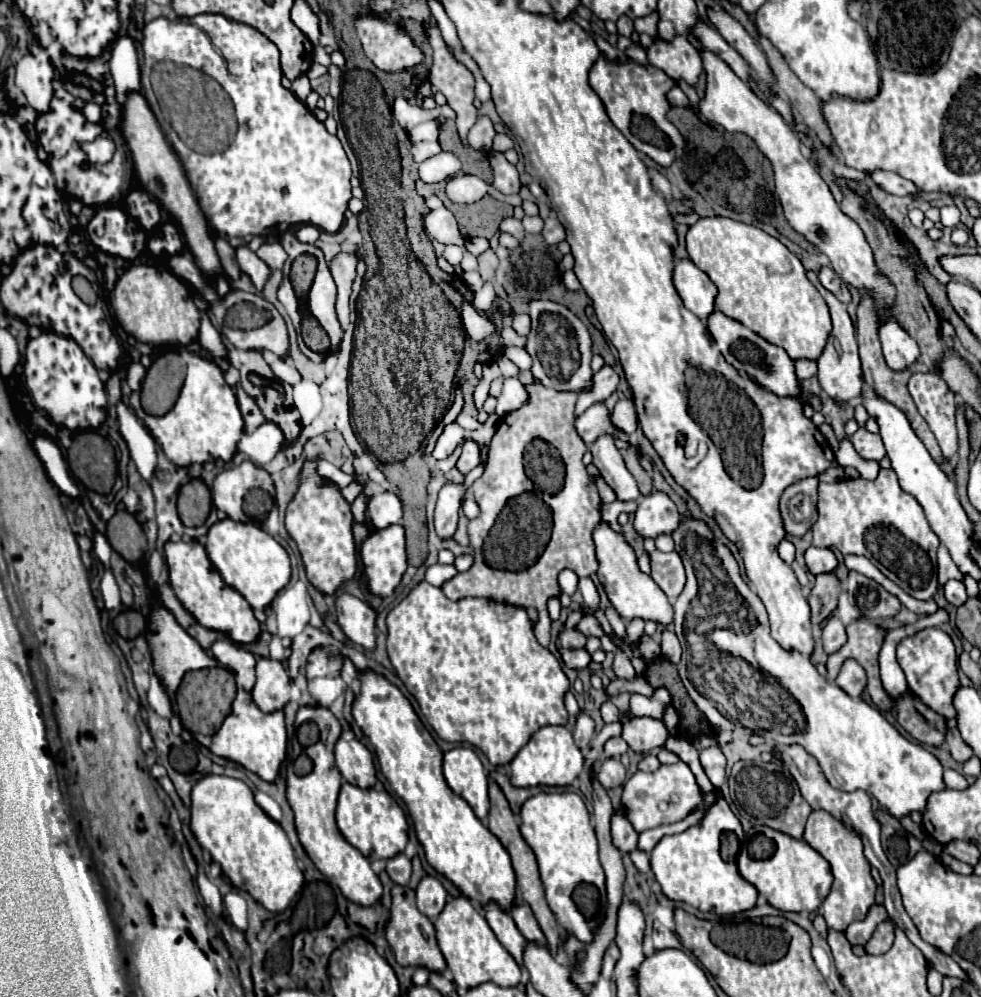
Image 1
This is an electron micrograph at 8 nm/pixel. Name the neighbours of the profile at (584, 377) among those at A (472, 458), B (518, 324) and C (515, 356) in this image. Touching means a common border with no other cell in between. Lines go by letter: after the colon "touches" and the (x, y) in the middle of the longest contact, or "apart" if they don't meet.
A: apart
B: touches (531, 321)
C: touches (530, 357)

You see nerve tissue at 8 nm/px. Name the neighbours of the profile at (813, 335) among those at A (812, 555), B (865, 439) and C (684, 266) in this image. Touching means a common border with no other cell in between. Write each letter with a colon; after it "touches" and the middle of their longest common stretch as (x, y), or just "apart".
A: apart
B: apart
C: touches (709, 278)

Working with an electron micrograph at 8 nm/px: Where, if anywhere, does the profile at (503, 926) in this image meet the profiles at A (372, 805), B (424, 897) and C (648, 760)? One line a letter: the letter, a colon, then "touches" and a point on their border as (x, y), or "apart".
A: apart
B: apart
C: apart

